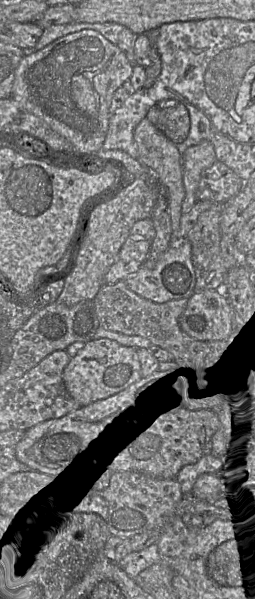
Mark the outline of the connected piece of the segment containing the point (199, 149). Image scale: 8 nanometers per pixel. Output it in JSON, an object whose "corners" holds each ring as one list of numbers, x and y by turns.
{"corners":[[208,140,187,148,182,154,185,198,182,213,188,213,197,202,196,191,203,173,216,161,214,146]]}

